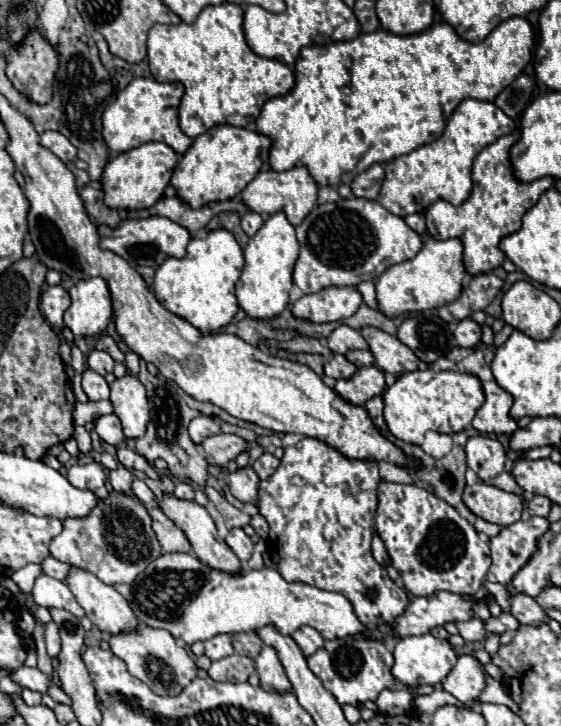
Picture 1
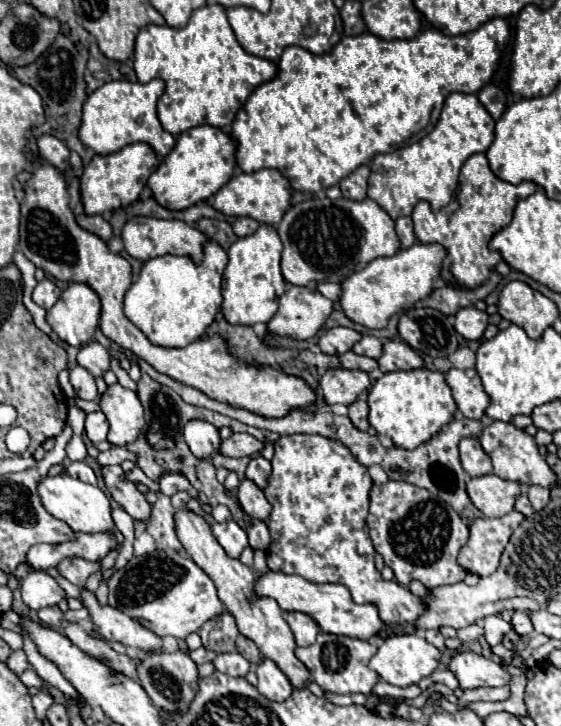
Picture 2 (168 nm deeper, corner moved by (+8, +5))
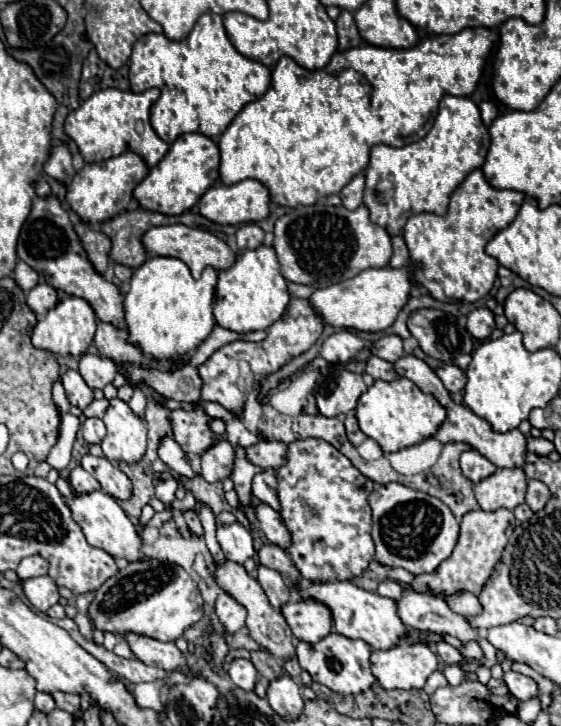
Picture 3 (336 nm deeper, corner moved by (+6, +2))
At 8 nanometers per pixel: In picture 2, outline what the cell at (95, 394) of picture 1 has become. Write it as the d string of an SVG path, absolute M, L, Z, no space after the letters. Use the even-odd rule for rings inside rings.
M76 366L70 370L70 384L74 386L78 398L98 400L98 396L100 396L96 390L96 384L94 384L94 376L88 370L84 370L82 366Z

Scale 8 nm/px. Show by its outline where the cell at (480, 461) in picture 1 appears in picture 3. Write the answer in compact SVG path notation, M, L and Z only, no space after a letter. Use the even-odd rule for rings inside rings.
M468 449L460 455L460 467L466 479L472 483L478 483L486 477L490 477L496 471L496 465L490 463L484 455L480 455L476 449Z

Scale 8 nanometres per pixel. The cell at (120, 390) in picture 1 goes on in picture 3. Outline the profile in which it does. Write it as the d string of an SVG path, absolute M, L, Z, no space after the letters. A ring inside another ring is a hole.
M118 397L110 399L104 415L108 435L102 441L104 457L110 463L136 463L146 453L146 423Z

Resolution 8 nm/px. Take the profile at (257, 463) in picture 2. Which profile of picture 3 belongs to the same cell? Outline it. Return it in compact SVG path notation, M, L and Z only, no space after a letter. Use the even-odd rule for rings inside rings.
M262 471L262 473L258 473L254 477L252 493L262 503L266 503L272 509L280 511L280 505L278 505L278 483L276 483L276 477L274 477L272 471Z

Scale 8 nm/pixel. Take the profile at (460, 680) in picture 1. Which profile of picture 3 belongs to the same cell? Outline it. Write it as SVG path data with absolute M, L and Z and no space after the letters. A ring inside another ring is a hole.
M508 671L504 673L502 677L510 689L510 693L522 701L526 699L532 699L532 697L538 697L540 691L538 691L538 683L532 679L532 677L526 677L522 673L516 673L516 671Z

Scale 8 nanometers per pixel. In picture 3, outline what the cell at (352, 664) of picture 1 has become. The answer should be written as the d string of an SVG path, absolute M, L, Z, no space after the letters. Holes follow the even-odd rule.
M330 633L328 637L324 637L318 643L300 641L296 645L296 657L298 657L300 667L304 671L308 671L316 683L322 683L328 689L332 689L336 693L344 693L344 695L362 693L362 691L370 689L372 683L376 681L374 675L370 673L370 651L372 651L372 647L368 643L348 639L340 633Z

